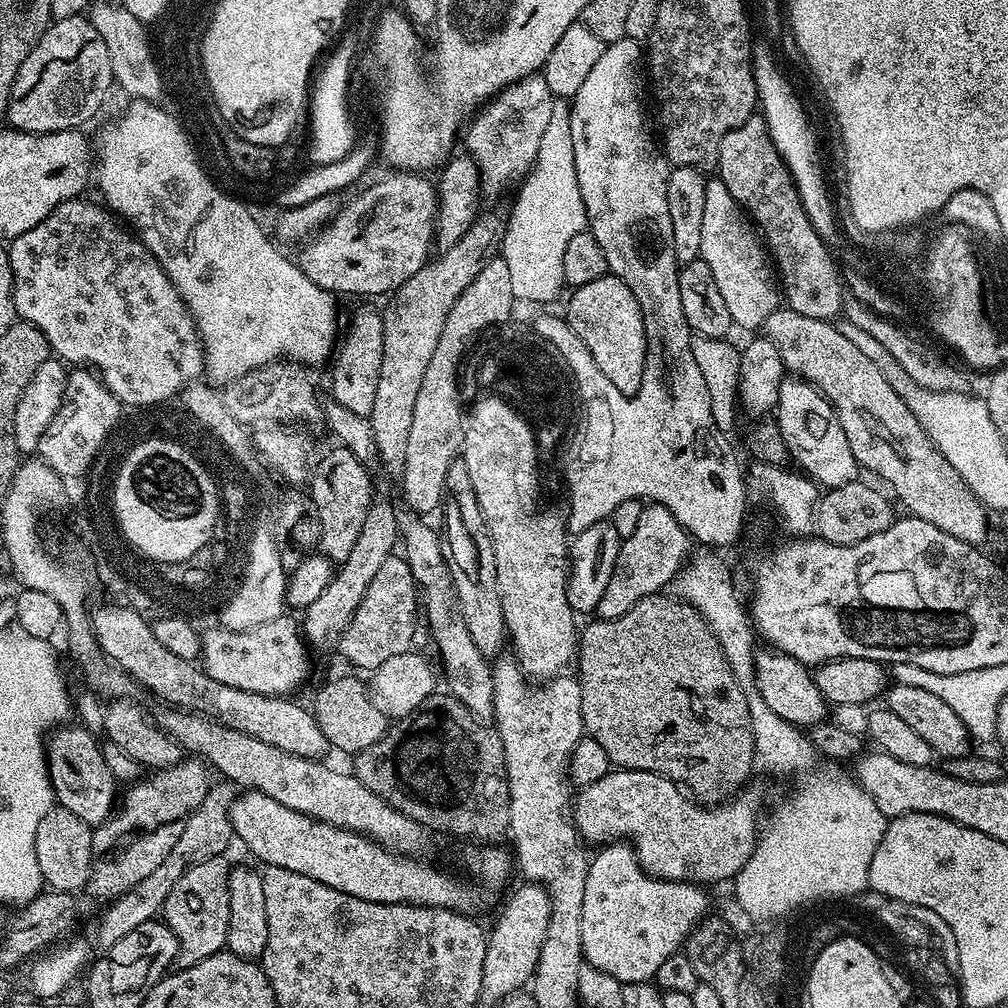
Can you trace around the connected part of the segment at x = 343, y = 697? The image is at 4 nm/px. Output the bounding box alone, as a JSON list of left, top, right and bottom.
[310,676,390,754]

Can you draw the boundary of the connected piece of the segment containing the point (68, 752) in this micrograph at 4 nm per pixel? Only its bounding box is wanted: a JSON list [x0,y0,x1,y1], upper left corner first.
[46,727,118,826]

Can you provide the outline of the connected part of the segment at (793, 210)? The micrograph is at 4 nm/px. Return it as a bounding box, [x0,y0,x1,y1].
[716,114,846,321]

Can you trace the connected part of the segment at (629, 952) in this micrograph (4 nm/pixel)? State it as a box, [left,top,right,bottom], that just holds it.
[582,842,709,984]

